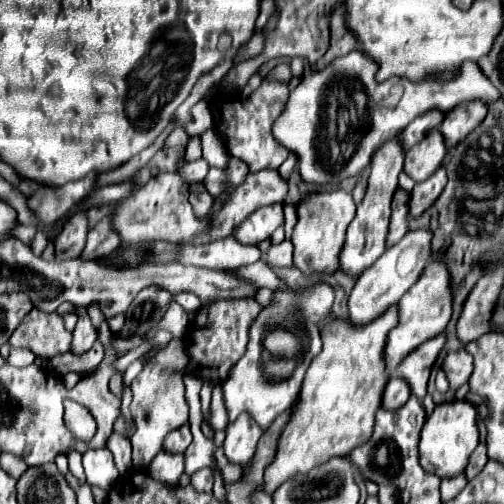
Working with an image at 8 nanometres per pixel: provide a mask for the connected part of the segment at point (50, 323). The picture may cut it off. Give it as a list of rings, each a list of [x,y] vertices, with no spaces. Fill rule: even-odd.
[[[36,307],[26,315],[26,319],[10,337],[12,347],[30,349],[36,357],[42,359],[52,359],[58,353],[70,351],[70,341],[72,341],[72,333],[64,329],[62,317],[58,313],[52,313],[52,315],[44,315],[44,319],[38,323]]]

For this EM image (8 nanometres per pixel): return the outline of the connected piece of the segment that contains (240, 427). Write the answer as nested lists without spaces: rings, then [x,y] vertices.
[[[240,415],[234,423],[230,423],[224,441],[224,453],[228,461],[238,467],[246,467],[254,457],[260,435],[262,429],[254,423],[254,419],[250,419],[250,415]]]

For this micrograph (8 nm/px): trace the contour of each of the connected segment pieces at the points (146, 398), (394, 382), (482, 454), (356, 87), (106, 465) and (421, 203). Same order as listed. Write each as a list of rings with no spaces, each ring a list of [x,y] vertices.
[[[172,339],[166,349],[160,349],[132,381],[132,419],[136,423],[136,433],[132,435],[132,467],[148,467],[154,455],[162,449],[164,437],[188,423],[188,403],[184,397],[184,375],[188,373],[188,355],[184,339]]]
[[[392,375],[390,383],[388,383],[386,391],[384,391],[384,397],[382,397],[382,407],[394,411],[394,409],[402,407],[402,403],[406,403],[408,397],[410,397],[410,387],[408,387],[408,383],[406,383],[402,377]]]
[[[482,441],[482,443],[474,449],[474,453],[470,455],[470,463],[468,463],[466,471],[464,471],[466,479],[474,479],[474,475],[478,475],[478,471],[482,471],[482,467],[486,465],[486,461],[488,461],[488,457],[486,457],[486,443]]]
[[[352,51],[344,57],[332,59],[320,71],[308,69],[302,77],[302,83],[290,91],[284,111],[278,115],[278,119],[272,125],[272,133],[280,145],[284,145],[288,151],[292,151],[298,157],[296,169],[304,183],[326,185],[326,183],[340,183],[352,175],[360,175],[368,167],[372,153],[384,141],[394,139],[404,127],[434,107],[446,113],[450,111],[450,107],[456,107],[458,103],[482,101],[486,105],[492,105],[494,101],[500,99],[500,91],[496,91],[496,87],[482,75],[476,63],[464,63],[462,71],[458,71],[458,75],[450,81],[424,79],[422,83],[410,83],[410,79],[390,77],[378,83],[374,79],[376,71],[378,71],[378,65],[370,57],[366,57],[362,51]]]
[[[90,449],[82,453],[82,465],[86,473],[86,483],[108,491],[118,479],[118,469],[108,449]]]
[[[440,167],[430,179],[414,185],[414,189],[410,193],[410,215],[412,217],[422,215],[422,211],[426,211],[434,203],[434,199],[438,199],[438,195],[442,193],[444,187],[446,187],[446,169],[444,167]]]

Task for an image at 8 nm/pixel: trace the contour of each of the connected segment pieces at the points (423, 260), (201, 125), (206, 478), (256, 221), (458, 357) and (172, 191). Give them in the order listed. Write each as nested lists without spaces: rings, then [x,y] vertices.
[[[430,229],[408,231],[398,245],[388,249],[382,257],[378,257],[378,261],[372,267],[368,267],[358,277],[358,283],[348,299],[348,309],[350,309],[348,319],[354,325],[370,323],[372,319],[380,317],[390,305],[394,305],[402,299],[402,295],[418,281],[418,277],[422,275],[422,271],[430,259],[430,241],[432,241]]]
[[[196,105],[192,107],[192,119],[184,125],[184,131],[188,133],[188,137],[194,137],[194,135],[202,135],[204,131],[212,129],[214,127],[214,117],[212,117],[212,111],[210,107],[206,105]]]
[[[200,469],[198,473],[192,475],[192,487],[196,491],[204,491],[204,493],[212,493],[212,485],[214,485],[214,477],[210,469]]]
[[[282,203],[260,207],[254,211],[234,233],[234,237],[244,245],[258,245],[260,241],[266,241],[272,237],[272,233],[284,223],[284,211]]]
[[[458,349],[458,351],[452,351],[446,355],[444,363],[442,363],[442,369],[450,381],[450,389],[456,391],[460,385],[468,383],[470,375],[472,375],[472,355],[466,353],[464,349]]]
[[[158,173],[146,185],[142,185],[132,197],[114,207],[112,219],[114,233],[120,235],[120,245],[168,241],[180,243],[192,239],[196,233],[208,229],[208,219],[196,219],[186,197],[186,181],[180,173]]]

